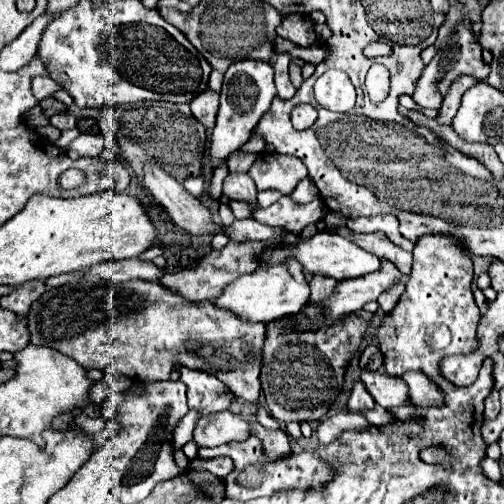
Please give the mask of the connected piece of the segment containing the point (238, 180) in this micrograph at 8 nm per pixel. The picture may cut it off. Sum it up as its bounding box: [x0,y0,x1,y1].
[224,175,258,209]

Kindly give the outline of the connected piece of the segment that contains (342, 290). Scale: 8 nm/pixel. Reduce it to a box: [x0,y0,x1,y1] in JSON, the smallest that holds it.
[324,259,404,323]

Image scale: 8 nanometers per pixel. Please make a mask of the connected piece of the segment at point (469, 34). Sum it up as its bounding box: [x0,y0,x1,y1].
[412,1,490,109]

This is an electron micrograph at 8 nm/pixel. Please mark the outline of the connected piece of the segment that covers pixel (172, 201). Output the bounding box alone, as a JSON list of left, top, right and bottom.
[144,167,226,235]

